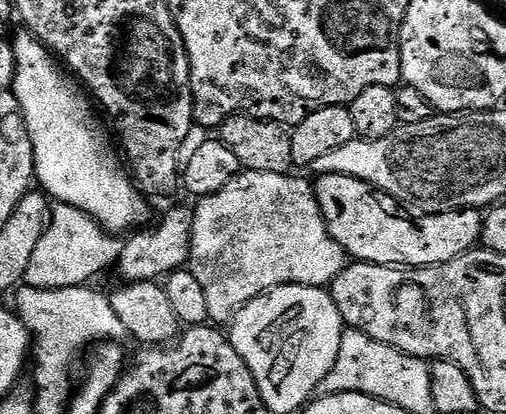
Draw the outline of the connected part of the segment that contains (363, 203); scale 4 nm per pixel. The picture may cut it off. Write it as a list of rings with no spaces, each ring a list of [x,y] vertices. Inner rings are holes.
[[[322,174],[315,179],[314,189],[318,208],[322,212],[324,222],[328,225],[330,236],[344,249],[349,259],[358,262],[401,268],[446,264],[473,249],[479,243],[480,233],[484,227],[484,214],[480,210],[451,210],[445,214],[423,212],[415,214],[394,196],[354,176]]]

